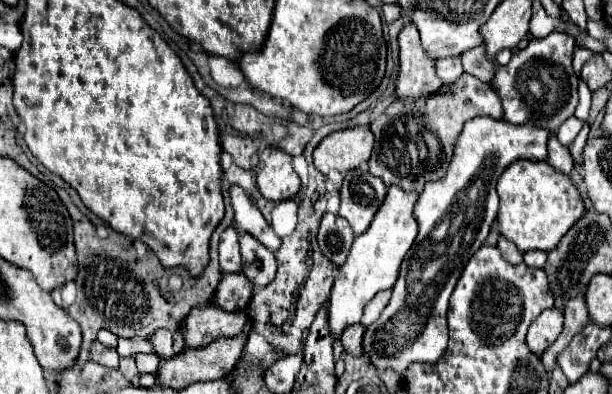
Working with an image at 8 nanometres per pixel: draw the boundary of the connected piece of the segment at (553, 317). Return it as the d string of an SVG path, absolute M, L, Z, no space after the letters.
M548 308L544 310L530 326L526 344L534 356L542 356L550 348L550 344L560 336L562 332L562 310L558 308Z

